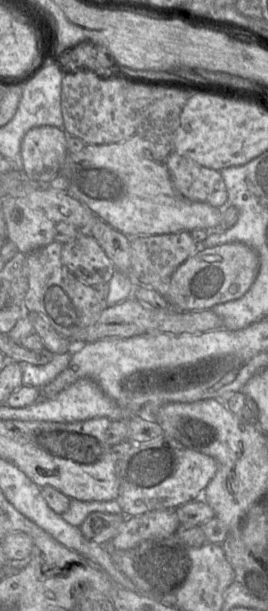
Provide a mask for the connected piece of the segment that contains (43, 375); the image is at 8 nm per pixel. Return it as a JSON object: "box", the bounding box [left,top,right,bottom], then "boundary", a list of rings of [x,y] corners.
{"box":[17,354,72,388],"boundary":[[[56,354],[45,365],[17,362],[22,370],[22,386],[42,388],[53,381],[69,364],[72,354]]]}

